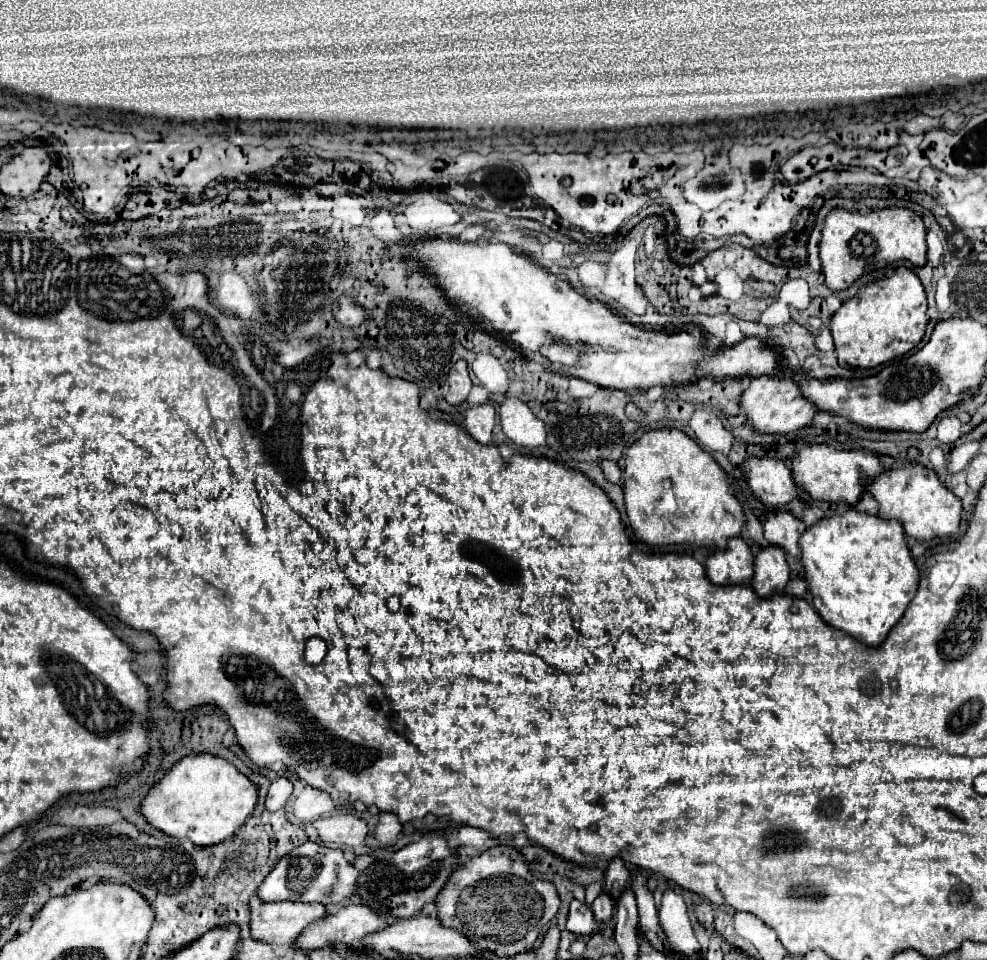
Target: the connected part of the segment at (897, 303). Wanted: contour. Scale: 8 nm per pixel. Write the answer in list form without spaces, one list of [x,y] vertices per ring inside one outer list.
[[[898,267],[894,277],[862,285],[858,293],[844,301],[832,315],[830,331],[836,343],[838,363],[842,367],[870,369],[900,357],[922,341],[926,323],[926,293],[920,279],[908,267]]]

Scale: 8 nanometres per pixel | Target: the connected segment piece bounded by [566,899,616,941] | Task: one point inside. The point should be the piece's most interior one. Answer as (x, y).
(581, 921)

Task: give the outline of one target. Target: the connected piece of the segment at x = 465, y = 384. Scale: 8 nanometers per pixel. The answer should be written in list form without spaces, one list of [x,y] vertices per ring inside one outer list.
[[[466,361],[454,363],[454,367],[448,373],[448,385],[450,385],[450,391],[446,395],[446,401],[450,405],[464,403],[470,389],[472,389],[472,381],[470,381],[470,375],[468,375],[468,363]]]

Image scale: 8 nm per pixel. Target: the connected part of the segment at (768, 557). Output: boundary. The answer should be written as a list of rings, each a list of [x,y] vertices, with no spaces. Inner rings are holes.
[[[776,545],[762,549],[754,561],[754,579],[752,587],[760,597],[772,597],[776,593],[784,593],[790,581],[790,567],[786,563],[784,551]]]

